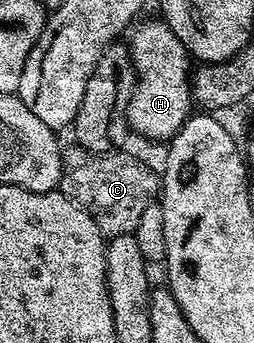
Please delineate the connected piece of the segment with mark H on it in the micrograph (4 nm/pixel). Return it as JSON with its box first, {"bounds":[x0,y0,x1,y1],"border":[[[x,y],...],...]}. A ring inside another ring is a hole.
{"bounds":[127,19,194,142],"border":[[[162,19],[137,20],[127,37],[132,69],[136,72],[136,90],[128,101],[128,125],[152,141],[167,142],[194,113],[190,65],[188,69],[190,54]]]}

